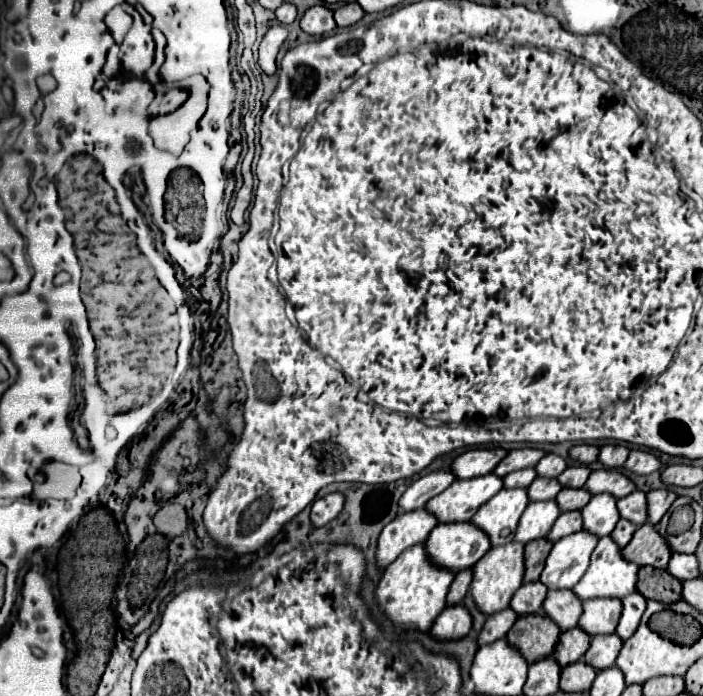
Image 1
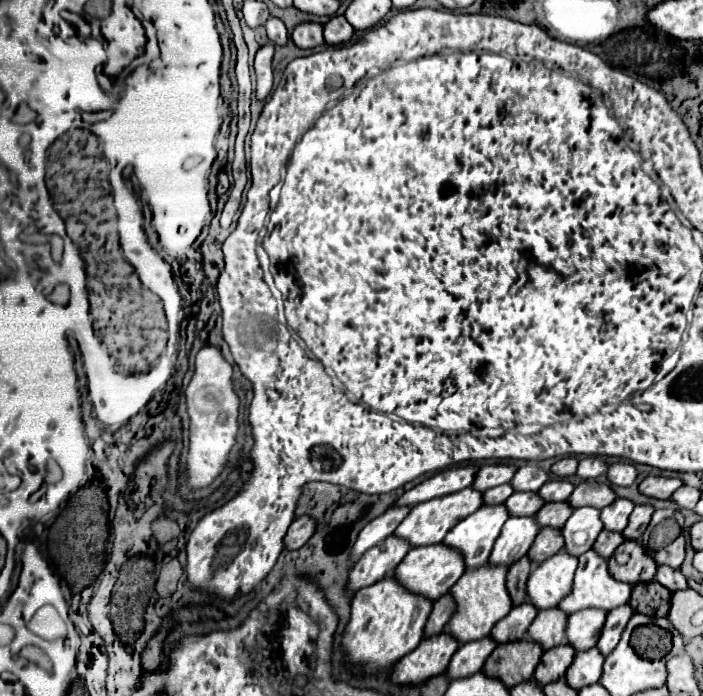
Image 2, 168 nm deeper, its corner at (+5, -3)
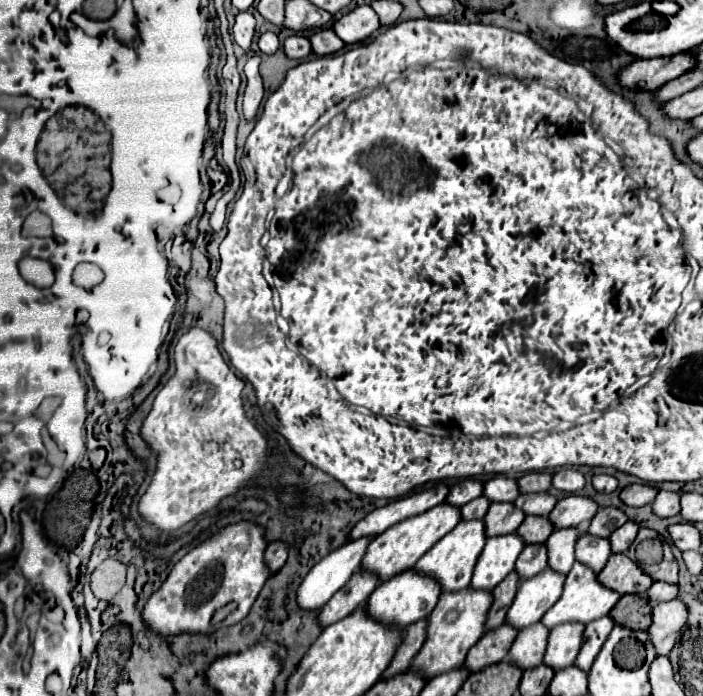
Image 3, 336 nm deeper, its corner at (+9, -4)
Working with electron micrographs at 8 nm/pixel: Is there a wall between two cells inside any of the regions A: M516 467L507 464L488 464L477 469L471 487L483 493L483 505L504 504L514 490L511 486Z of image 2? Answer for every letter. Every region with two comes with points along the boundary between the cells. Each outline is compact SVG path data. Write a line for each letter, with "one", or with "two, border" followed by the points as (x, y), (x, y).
A: two, border (510, 483), (507, 482), (489, 487), (483, 493)

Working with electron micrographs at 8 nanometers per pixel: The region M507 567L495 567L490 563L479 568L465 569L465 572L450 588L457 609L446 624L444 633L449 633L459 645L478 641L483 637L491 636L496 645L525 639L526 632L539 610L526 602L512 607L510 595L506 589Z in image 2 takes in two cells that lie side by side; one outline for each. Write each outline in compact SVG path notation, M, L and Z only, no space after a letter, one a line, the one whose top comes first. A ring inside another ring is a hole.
M490 563L483 564L479 568L465 569L449 591L457 609L446 624L444 633L455 637L459 645L488 636L492 627L507 616L513 608L506 589L506 574L507 567L495 567Z
M529 602L513 607L507 616L492 627L489 636L495 640L496 645L523 640L538 612Z

